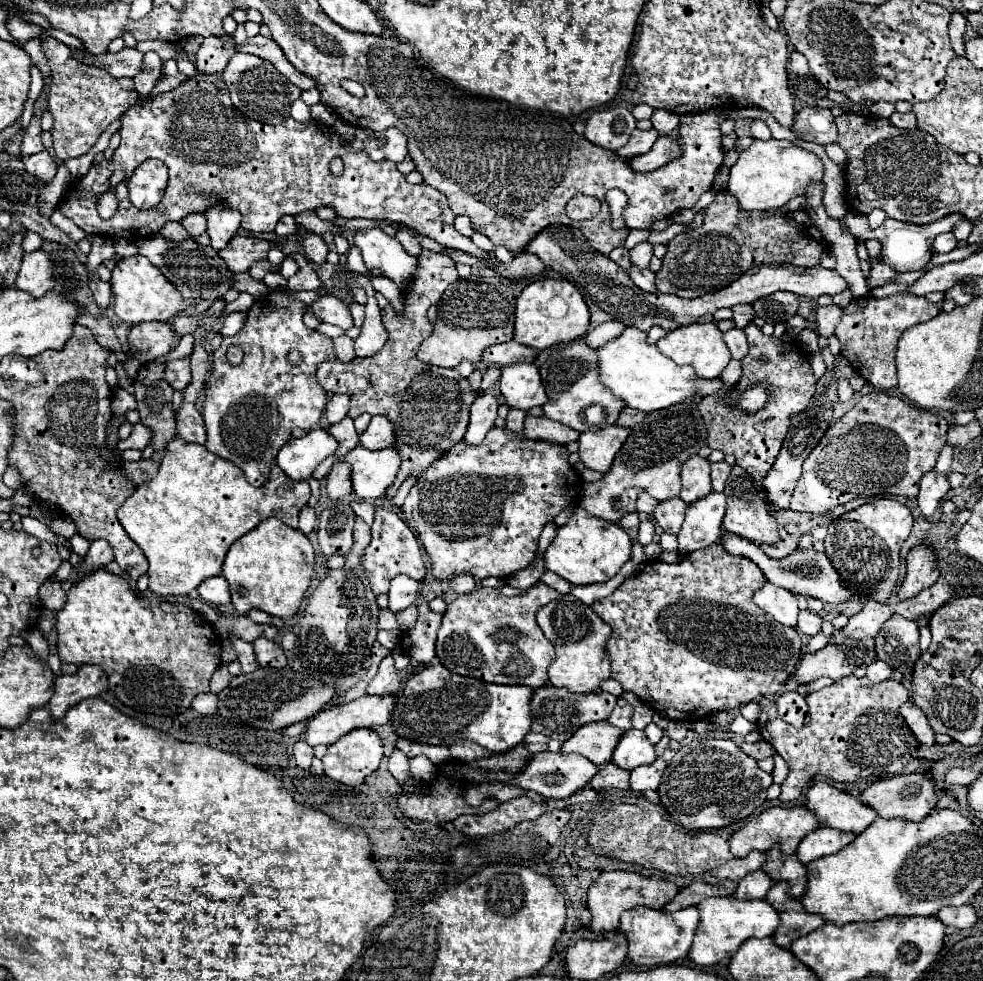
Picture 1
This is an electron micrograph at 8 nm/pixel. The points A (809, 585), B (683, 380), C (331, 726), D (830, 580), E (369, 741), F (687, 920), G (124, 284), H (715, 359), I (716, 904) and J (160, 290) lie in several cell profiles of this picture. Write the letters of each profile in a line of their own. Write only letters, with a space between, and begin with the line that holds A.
A D
B
C
E
F
G J
H
I

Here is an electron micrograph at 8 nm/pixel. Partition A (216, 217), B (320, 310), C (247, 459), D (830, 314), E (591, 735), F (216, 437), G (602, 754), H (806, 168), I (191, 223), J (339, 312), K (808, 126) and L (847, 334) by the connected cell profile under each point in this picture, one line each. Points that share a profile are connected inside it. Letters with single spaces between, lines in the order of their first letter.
A
B J
C F
D
E G
H
I
K
L

